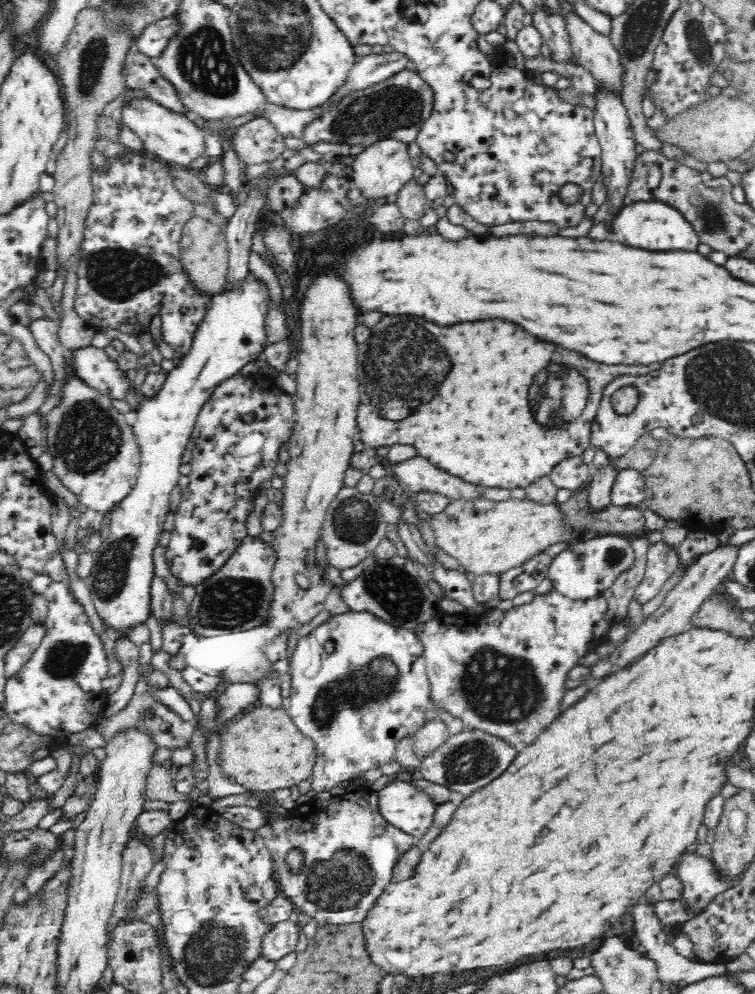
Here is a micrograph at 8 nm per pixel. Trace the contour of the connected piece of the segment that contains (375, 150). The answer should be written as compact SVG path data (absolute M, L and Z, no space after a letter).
M388 138L388 140L380 140L365 147L354 157L348 175L355 188L362 193L362 201L368 203L384 200L384 198L393 200L401 194L402 189L410 180L415 180L414 166L410 162L407 147L408 145L402 141Z

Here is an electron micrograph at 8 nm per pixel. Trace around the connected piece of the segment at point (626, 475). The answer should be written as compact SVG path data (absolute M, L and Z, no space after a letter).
M636 468L619 471L612 488L611 502L618 506L639 505L647 497L647 481L644 472Z

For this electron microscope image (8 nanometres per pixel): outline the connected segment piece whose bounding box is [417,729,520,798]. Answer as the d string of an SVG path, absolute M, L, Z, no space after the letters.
M464 729L452 736L431 758L418 766L422 779L445 786L458 792L462 798L484 788L498 776L502 776L519 758L520 749L510 745L500 736L480 729Z

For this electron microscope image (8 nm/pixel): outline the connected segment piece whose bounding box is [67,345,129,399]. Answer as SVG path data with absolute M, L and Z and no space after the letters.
M92 345L68 349L67 359L75 376L86 386L110 399L123 399L124 391L129 385L127 375L117 369L117 364L110 360L104 349Z

